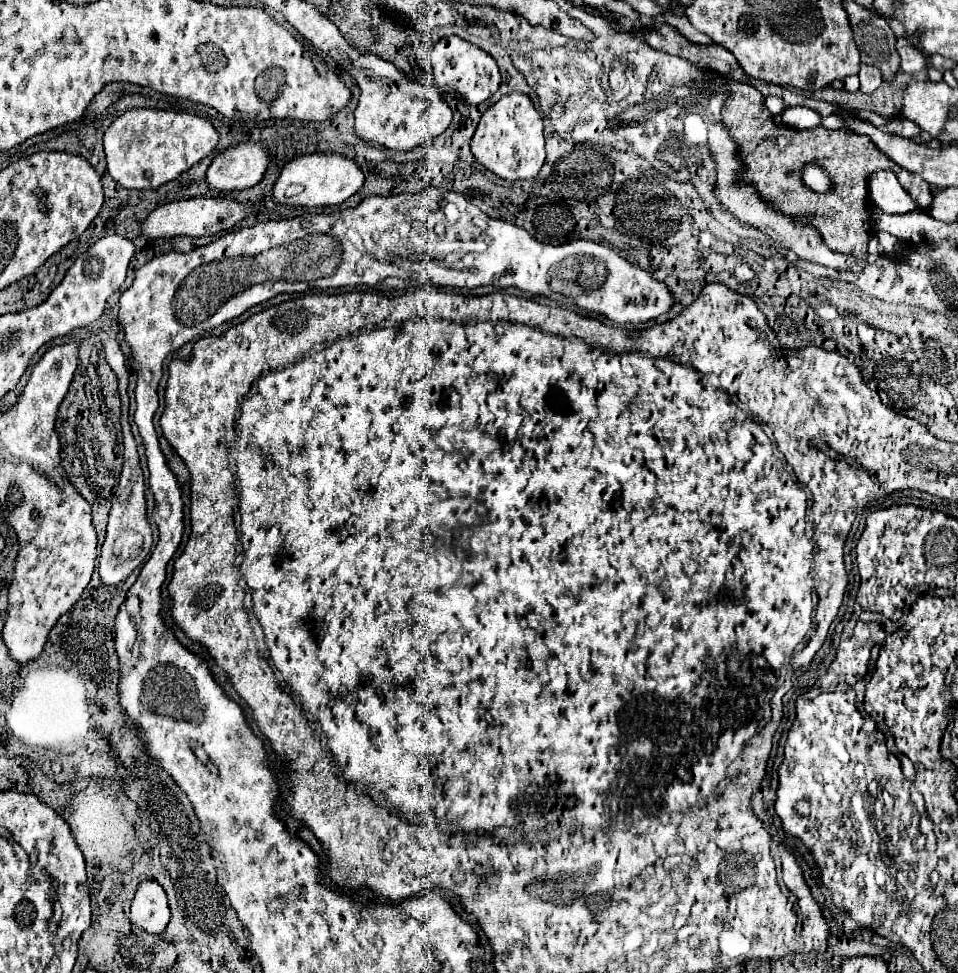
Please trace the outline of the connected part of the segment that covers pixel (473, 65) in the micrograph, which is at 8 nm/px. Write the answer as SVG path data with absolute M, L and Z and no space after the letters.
M445 36L441 38L433 50L429 52L429 60L435 68L435 80L437 80L437 86L445 92L445 94L451 94L459 100L465 100L473 106L485 102L487 98L491 98L499 84L501 84L501 74L499 74L499 66L497 62L493 60L491 54L487 54L485 50L473 46L471 42L459 38L459 36Z

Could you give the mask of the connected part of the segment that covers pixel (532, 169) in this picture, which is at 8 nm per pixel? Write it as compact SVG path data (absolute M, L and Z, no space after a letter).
M509 92L491 104L471 138L471 152L487 170L503 180L535 178L545 164L545 138L543 118L533 110L533 102L523 92Z

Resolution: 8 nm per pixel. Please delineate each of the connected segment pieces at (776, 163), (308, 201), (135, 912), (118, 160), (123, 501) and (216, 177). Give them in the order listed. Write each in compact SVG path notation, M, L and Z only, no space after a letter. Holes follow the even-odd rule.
M719 76L713 82L717 88L721 84L727 84L731 92L723 110L723 122L737 138L741 158L747 166L745 180L755 184L755 188L775 208L793 214L797 218L797 224L813 224L831 250L839 250L863 260L867 258L867 240L873 232L873 222L871 204L863 194L867 194L867 180L875 170L893 170L901 186L921 208L927 208L933 202L929 184L925 184L921 176L913 176L913 172L905 172L905 168L893 164L893 160L889 160L889 156L885 156L885 152L881 152L867 136L857 136L855 132L845 130L799 130L775 124L773 114L765 106L765 96L755 86L737 82L727 76ZM807 162L817 162L831 174L835 182L835 188L831 192L817 194L801 182L801 172Z
M313 152L313 154L303 154L293 160L289 160L281 174L279 180L273 188L273 200L277 204L289 204L289 206L339 206L347 198L351 198L365 182L363 172L359 166L337 152Z
M145 880L137 886L131 900L131 922L151 934L161 934L169 922L165 890L157 880Z
M135 108L123 112L105 132L105 156L109 174L123 186L135 190L153 190L175 180L203 156L215 150L219 134L213 124L201 116L153 108Z
M115 344L115 374L119 380L119 394L121 394L121 426L123 426L123 472L119 478L119 484L113 494L113 506L109 512L109 522L107 522L107 536L101 546L101 556L99 556L99 576L103 584L115 586L121 584L141 562L147 560L151 552L151 542L153 542L153 532L151 524L147 520L147 506L145 500L145 482L143 482L143 470L139 466L139 454L135 446L135 438L131 434L131 426L127 420L129 412L129 396L127 396L127 380L129 380L129 370L125 368L125 358L119 346Z
M247 140L219 152L207 168L207 184L219 192L245 190L255 186L269 164L265 144Z

